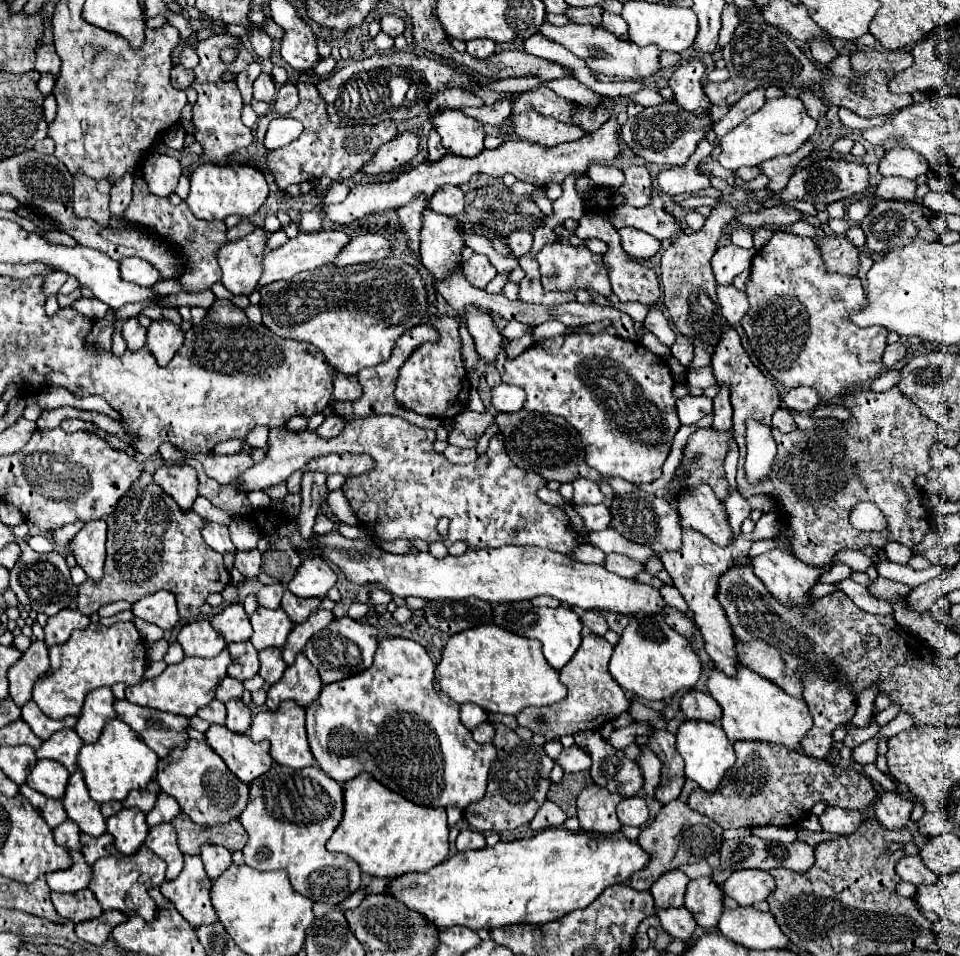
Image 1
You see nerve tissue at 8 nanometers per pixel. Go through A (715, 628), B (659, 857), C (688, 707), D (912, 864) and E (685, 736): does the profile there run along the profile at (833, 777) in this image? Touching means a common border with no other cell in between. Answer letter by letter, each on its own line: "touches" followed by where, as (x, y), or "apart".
A: apart
B: touches (704, 815)
C: apart
D: apart
E: touches (723, 774)

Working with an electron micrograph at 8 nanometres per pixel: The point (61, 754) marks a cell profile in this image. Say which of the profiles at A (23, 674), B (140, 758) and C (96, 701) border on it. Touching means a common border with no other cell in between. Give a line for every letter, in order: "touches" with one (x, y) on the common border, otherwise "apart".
A: apart
B: touches (77, 756)
C: touches (79, 735)

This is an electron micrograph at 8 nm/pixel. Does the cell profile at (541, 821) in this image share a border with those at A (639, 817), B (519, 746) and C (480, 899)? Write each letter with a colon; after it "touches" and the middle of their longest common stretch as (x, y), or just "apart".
A: apart
B: touches (536, 811)
C: touches (547, 828)

